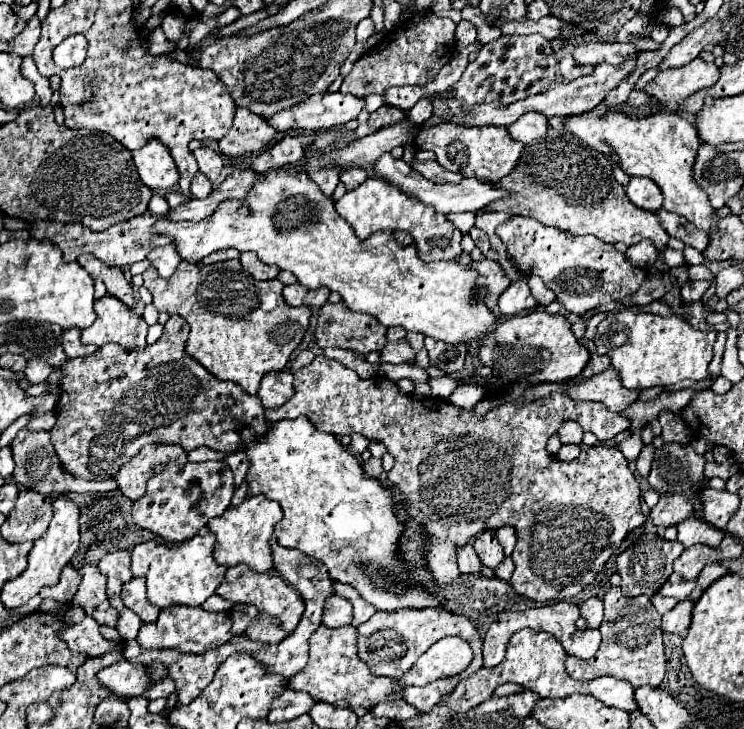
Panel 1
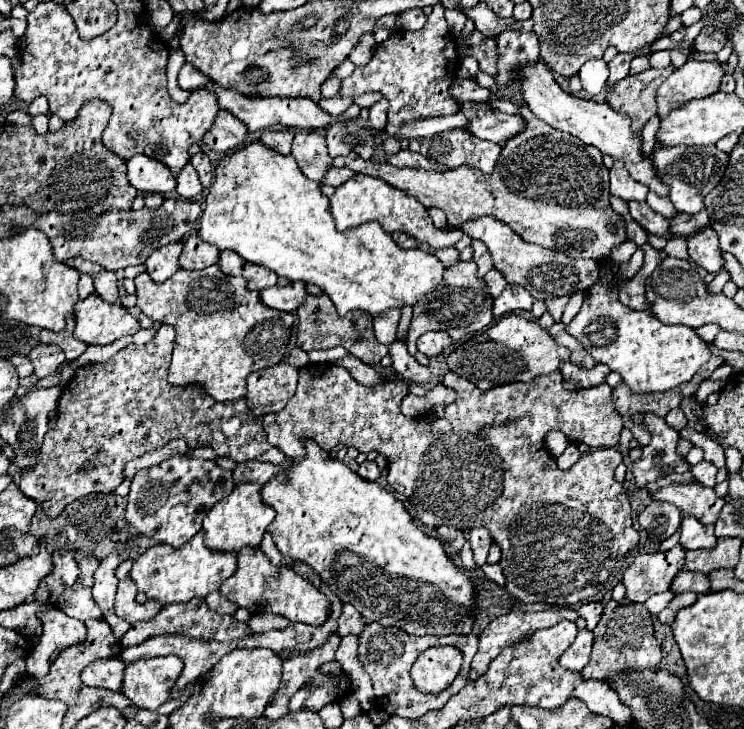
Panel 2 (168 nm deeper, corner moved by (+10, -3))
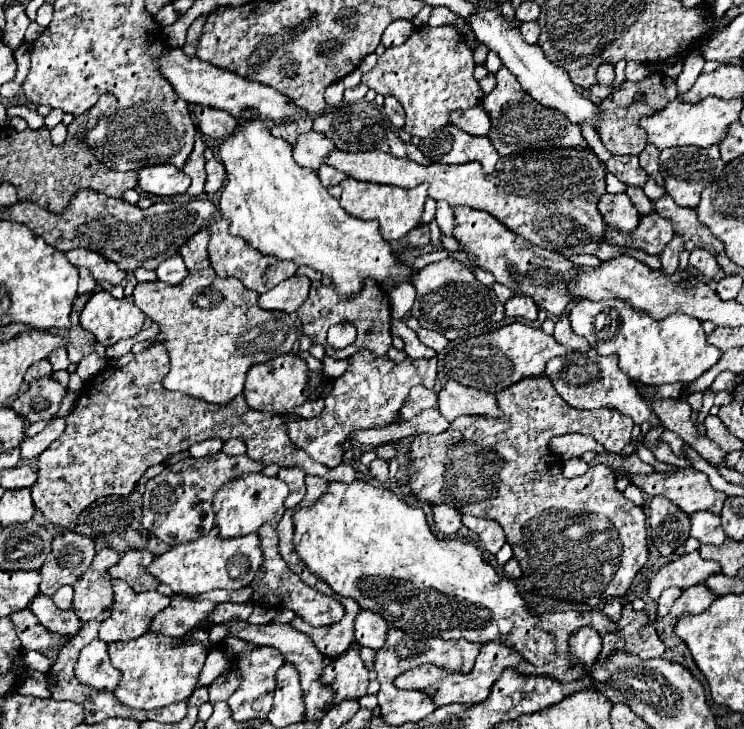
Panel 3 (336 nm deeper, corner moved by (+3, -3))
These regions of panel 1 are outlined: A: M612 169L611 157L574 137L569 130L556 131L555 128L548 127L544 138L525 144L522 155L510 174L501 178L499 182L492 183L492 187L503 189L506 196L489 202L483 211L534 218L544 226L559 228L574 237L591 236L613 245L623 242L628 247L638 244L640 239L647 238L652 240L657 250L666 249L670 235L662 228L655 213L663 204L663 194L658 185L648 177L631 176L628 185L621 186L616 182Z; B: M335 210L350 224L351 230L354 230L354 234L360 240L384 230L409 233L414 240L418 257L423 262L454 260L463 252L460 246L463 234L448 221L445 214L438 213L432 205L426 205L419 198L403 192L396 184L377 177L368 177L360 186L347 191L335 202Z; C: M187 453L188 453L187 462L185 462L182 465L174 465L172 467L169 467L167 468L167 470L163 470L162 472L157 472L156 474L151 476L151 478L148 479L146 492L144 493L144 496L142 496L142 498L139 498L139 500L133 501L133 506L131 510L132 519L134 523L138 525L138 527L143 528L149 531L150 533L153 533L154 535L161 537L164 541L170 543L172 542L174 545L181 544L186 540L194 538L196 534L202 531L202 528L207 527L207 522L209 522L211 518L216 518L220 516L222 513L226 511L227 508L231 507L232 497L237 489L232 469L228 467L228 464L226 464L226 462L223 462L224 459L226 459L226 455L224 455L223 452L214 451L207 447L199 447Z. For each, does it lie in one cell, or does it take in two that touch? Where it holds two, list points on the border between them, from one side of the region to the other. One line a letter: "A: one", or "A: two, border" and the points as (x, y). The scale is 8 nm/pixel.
A: two, border (623, 186), (622, 190), (629, 201), (639, 208), (654, 212)
B: one
C: two, border (188, 461), (205, 460), (222, 461)

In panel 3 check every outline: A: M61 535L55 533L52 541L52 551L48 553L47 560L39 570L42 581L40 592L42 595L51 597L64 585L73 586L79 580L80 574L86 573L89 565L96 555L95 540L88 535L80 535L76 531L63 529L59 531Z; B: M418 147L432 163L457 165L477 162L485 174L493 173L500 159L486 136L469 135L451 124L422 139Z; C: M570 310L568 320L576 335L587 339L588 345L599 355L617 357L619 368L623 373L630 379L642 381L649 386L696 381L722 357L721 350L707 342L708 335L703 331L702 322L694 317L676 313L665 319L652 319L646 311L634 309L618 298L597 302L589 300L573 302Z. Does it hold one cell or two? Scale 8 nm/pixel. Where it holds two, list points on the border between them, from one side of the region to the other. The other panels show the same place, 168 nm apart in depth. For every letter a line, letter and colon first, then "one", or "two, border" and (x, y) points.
A: one
B: one
C: one

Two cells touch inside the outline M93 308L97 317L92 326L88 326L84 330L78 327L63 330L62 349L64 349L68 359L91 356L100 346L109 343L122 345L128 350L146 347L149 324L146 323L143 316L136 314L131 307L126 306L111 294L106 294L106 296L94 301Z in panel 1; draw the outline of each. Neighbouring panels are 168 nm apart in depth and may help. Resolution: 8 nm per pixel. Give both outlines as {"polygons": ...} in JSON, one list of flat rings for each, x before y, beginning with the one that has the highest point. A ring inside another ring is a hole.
{"polygons":[[[106,294,94,301,96,320,81,330,82,343,100,347,114,343,128,350,143,349,147,345,149,324,121,300]],[[73,327,63,330,62,349,64,349,68,359,72,359,91,356,95,354,99,347,82,343,81,328]]]}

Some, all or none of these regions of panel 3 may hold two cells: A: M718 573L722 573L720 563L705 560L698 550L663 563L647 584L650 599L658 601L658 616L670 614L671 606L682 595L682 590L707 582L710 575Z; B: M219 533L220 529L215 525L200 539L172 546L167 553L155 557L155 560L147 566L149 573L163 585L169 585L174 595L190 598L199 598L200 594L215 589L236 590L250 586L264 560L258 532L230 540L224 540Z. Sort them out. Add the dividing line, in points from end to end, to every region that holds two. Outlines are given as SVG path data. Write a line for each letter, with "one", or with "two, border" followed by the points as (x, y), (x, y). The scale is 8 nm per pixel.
A: two, border (681, 590), (678, 586), (673, 585), (658, 600)
B: one

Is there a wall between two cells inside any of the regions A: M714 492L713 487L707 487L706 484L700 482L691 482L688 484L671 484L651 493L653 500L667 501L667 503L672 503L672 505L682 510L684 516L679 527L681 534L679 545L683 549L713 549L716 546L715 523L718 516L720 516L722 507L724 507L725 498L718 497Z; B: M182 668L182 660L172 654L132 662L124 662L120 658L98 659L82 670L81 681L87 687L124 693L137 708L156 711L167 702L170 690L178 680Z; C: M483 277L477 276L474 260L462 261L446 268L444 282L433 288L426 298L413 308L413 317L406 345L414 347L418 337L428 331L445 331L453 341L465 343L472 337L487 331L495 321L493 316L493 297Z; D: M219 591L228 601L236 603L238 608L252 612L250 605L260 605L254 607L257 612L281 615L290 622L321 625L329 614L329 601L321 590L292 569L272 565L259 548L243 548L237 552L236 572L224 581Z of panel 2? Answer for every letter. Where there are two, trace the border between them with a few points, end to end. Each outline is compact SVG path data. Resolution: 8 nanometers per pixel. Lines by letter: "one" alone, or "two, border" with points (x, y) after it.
A: two, border (684, 515), (689, 514), (695, 516), (704, 524), (714, 525)
B: two, border (125, 662), (122, 677), (121, 691)
C: one
D: one

